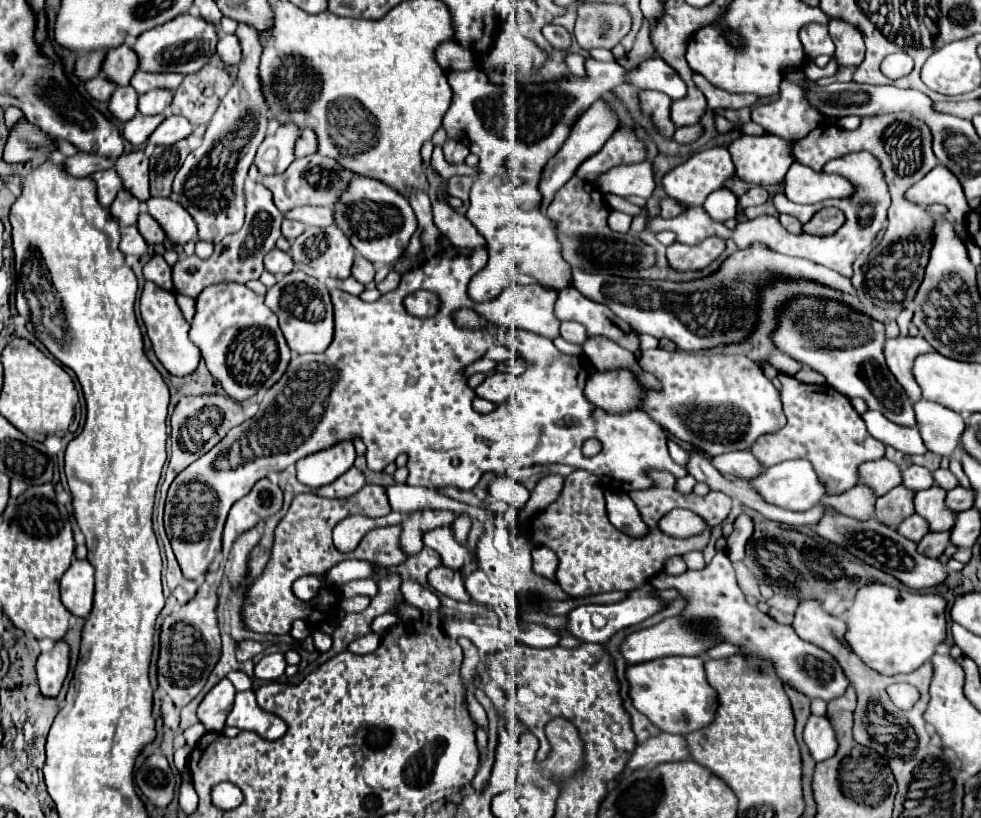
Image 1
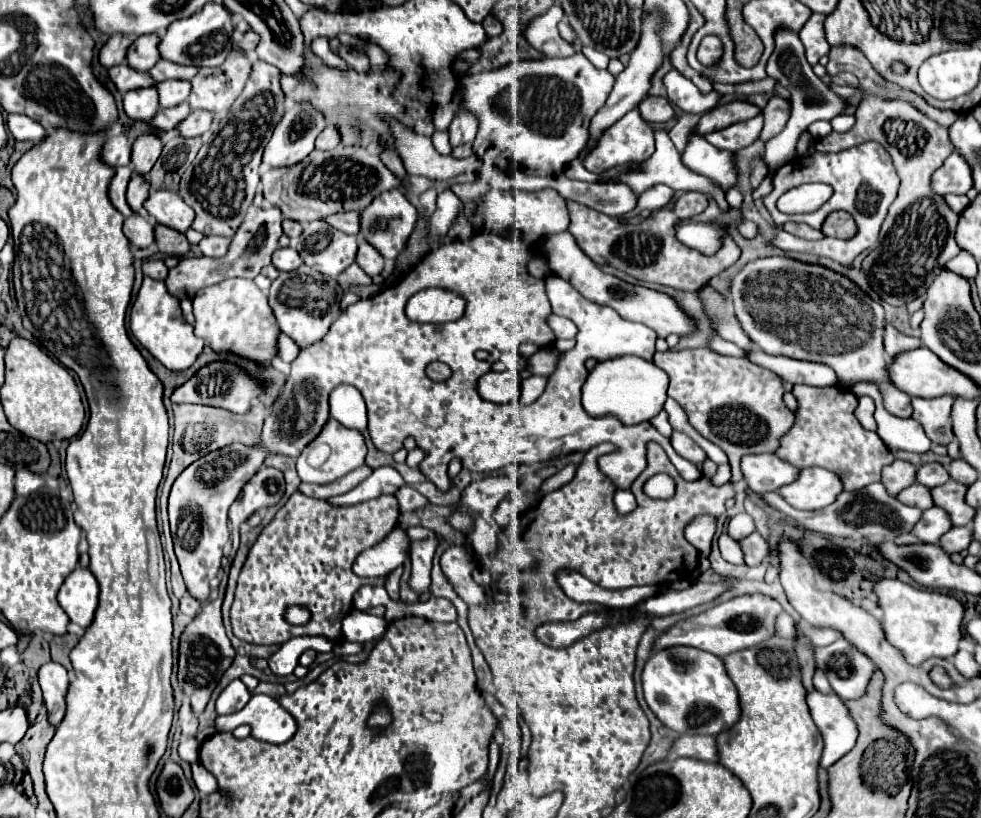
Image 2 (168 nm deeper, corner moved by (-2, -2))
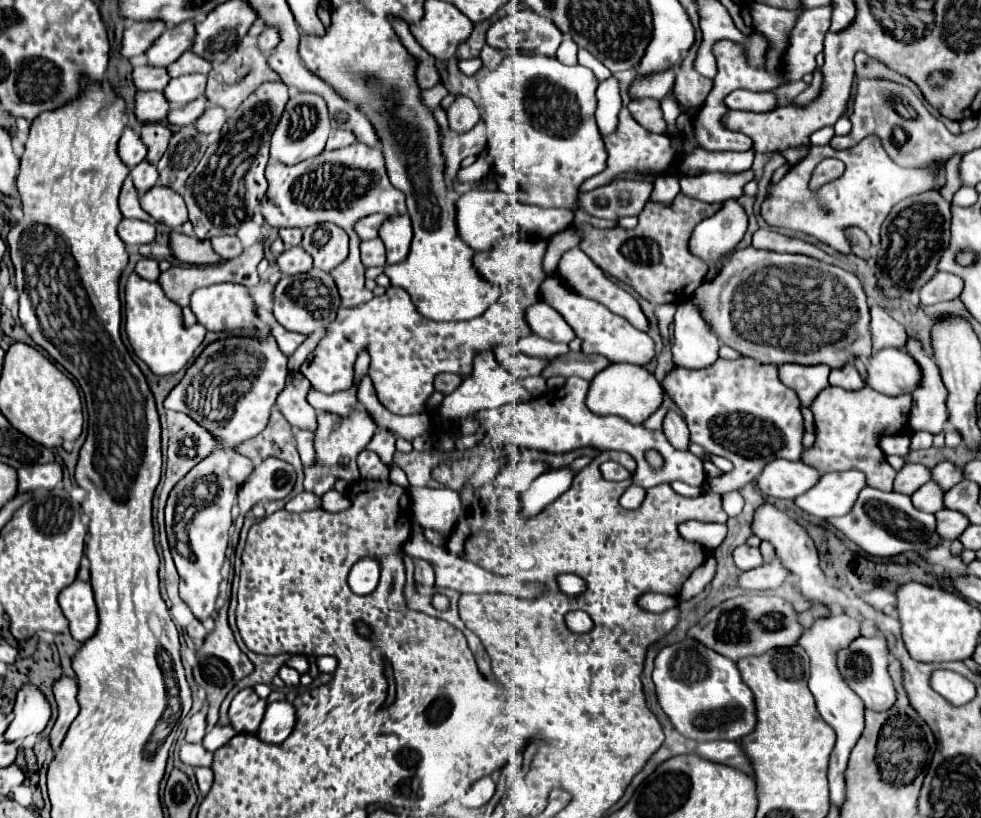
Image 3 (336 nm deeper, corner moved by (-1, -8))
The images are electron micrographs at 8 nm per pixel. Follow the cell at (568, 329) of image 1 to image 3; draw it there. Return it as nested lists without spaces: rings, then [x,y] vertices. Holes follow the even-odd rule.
[[[531,305],[525,311],[525,319],[531,327],[533,333],[537,333],[539,337],[545,337],[549,341],[573,341],[575,333],[573,329],[567,325],[567,321],[561,317],[561,313],[557,313],[553,307],[549,305]]]

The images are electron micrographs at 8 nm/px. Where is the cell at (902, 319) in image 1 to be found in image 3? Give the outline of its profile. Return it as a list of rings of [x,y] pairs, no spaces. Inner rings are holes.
[[[935,273],[925,287],[921,287],[921,303],[923,305],[935,305],[939,301],[951,301],[959,297],[963,289],[963,281],[951,273]]]

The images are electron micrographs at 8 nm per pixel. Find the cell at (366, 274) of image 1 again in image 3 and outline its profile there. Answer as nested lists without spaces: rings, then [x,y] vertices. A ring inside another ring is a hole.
[[[369,239],[361,243],[361,261],[365,267],[385,265],[385,247],[381,239]]]

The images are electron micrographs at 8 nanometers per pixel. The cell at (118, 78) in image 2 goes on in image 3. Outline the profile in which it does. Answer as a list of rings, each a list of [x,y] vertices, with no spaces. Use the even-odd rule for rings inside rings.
[[[145,53],[129,59],[133,66],[133,83],[139,91],[163,91],[171,81],[165,67],[151,67]]]

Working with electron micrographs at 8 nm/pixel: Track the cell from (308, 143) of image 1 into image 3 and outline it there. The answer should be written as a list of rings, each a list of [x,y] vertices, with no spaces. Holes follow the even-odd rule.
[[[333,129],[329,133],[329,139],[327,139],[327,147],[325,149],[339,149],[339,147],[347,147],[351,143],[355,143],[357,137],[349,131],[343,131],[343,129]]]

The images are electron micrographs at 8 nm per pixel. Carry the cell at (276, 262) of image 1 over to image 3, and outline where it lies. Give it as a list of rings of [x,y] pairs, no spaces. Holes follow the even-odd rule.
[[[293,247],[277,257],[277,265],[283,275],[299,275],[313,267],[313,259],[307,257],[303,247]]]

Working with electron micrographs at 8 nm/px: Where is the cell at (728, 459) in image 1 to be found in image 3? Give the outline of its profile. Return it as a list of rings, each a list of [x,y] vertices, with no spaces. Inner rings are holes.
[[[775,459],[757,477],[757,487],[767,497],[795,499],[809,491],[815,481],[819,481],[819,477],[821,473],[815,467],[805,465],[803,461]]]

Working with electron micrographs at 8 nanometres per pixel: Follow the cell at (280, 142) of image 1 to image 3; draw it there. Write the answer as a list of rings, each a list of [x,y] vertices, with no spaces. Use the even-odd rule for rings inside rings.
[[[297,93],[287,101],[285,111],[271,135],[271,157],[283,161],[285,165],[295,165],[299,161],[315,157],[325,149],[329,129],[331,123],[325,99],[317,93]]]

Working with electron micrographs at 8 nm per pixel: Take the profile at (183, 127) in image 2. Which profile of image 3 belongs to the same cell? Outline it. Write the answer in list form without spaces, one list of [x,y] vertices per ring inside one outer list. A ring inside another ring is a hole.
[[[209,105],[207,111],[203,113],[203,117],[199,117],[199,121],[195,125],[201,133],[213,133],[213,131],[219,131],[225,121],[227,121],[225,109],[217,107],[217,105]]]

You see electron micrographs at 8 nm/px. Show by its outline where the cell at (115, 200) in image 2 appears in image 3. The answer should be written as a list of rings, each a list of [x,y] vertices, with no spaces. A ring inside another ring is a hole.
[[[127,177],[125,183],[123,183],[121,195],[119,195],[119,209],[121,209],[123,217],[127,217],[127,219],[151,221],[151,217],[149,217],[143,209],[139,209],[139,193],[137,193],[137,189],[133,187],[131,177]]]

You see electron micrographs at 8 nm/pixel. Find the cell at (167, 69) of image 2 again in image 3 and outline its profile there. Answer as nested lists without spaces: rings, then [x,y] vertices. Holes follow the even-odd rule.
[[[187,51],[183,53],[183,57],[179,57],[175,63],[171,63],[167,67],[167,71],[171,73],[171,77],[181,77],[181,75],[189,75],[189,73],[203,73],[207,75],[213,69],[211,61]]]

